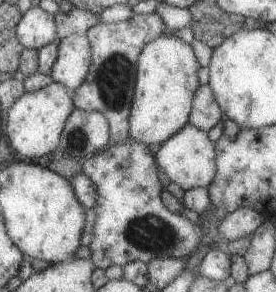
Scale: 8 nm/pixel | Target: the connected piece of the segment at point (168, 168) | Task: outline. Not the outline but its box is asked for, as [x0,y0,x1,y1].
[154,123,216,190]

